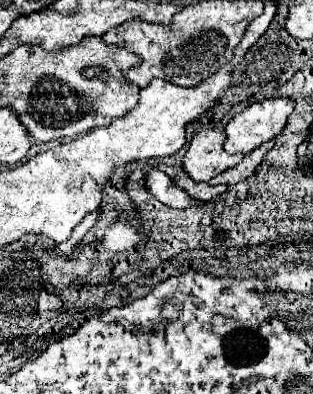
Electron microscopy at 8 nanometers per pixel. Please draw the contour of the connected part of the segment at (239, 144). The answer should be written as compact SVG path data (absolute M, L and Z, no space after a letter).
M267 98L251 104L225 126L225 148L229 154L249 154L263 142L275 138L295 108L293 98Z

